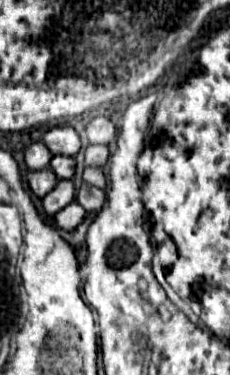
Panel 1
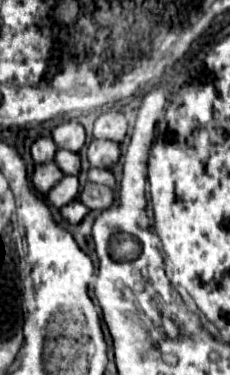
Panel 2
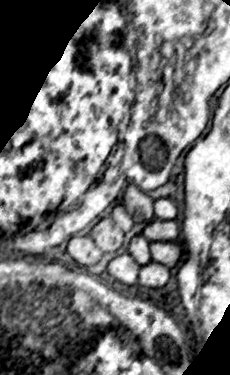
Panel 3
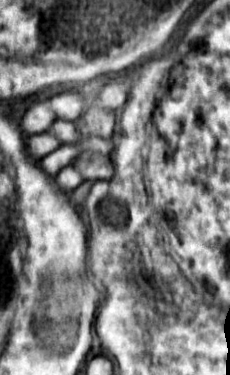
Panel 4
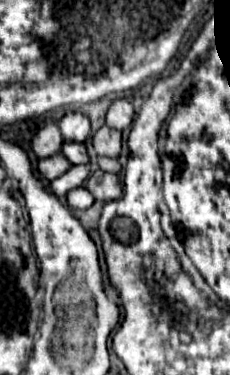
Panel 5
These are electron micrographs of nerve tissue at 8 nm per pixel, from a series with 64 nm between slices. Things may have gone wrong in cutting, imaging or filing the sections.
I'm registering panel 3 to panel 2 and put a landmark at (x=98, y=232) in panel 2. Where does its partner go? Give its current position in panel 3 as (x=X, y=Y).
(x=165, y=177)

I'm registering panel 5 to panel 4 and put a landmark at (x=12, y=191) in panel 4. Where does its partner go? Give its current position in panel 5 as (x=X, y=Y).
(x=21, y=218)

